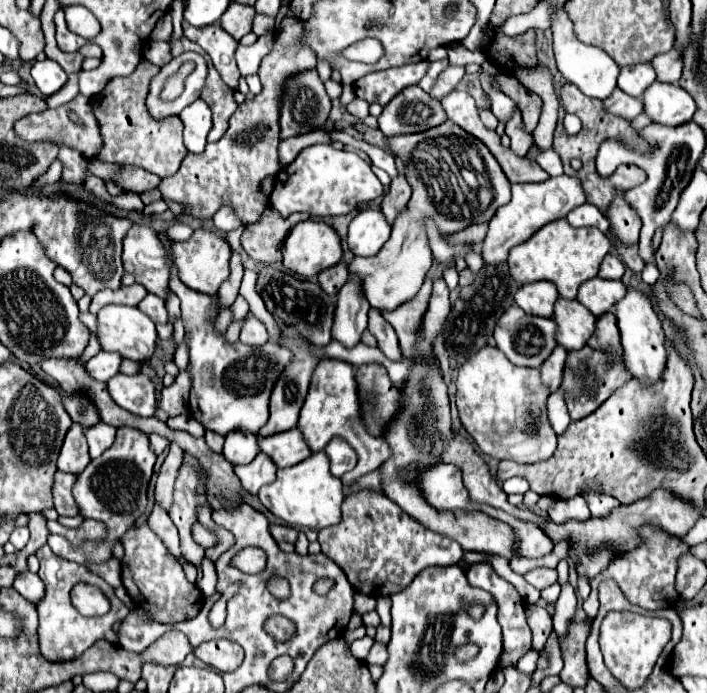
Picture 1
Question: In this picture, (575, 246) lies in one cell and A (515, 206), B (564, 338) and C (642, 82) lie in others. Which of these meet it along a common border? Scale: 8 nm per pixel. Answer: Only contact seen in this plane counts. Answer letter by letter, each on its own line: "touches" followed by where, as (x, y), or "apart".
A: touches (534, 233)
B: touches (566, 298)
C: apart

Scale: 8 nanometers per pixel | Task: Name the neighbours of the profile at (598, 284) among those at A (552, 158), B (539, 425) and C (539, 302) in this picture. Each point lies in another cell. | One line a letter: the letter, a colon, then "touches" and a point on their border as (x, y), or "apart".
A: apart
B: apart
C: apart

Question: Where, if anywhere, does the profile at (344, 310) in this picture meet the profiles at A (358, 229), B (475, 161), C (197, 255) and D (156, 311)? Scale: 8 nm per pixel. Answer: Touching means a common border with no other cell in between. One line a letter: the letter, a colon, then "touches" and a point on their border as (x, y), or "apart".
A: apart
B: touches (362, 286)
C: apart
D: apart

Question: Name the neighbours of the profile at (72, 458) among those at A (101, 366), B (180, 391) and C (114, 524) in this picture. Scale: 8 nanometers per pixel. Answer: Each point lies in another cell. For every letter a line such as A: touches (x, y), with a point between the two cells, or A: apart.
A: apart
B: apart
C: touches (84, 468)

